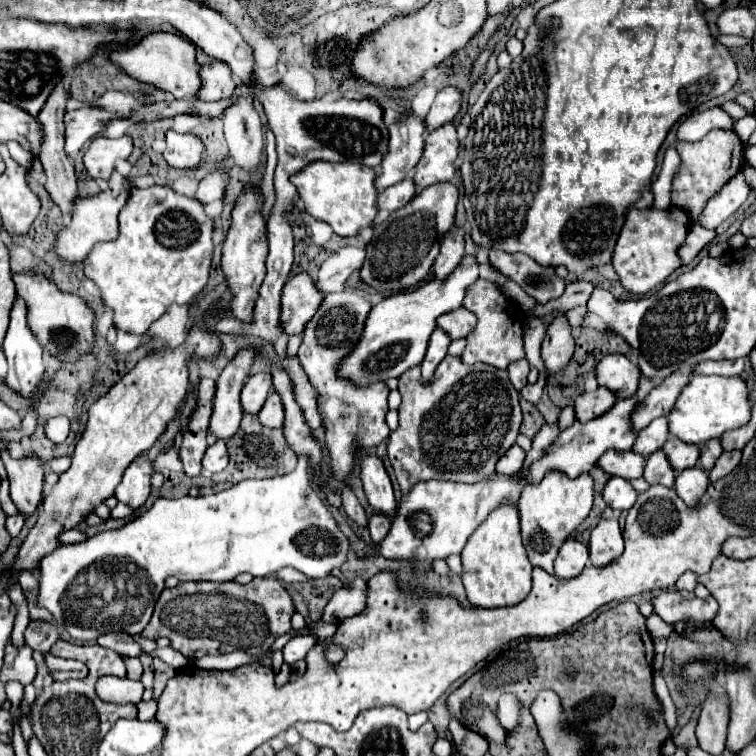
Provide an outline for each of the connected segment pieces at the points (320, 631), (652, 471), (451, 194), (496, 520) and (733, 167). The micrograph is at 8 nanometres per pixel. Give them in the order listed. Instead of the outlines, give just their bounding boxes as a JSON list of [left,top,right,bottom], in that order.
[[306,618,336,638],[644,450,674,486],[360,182,458,296],[462,506,534,608],[672,130,744,224]]

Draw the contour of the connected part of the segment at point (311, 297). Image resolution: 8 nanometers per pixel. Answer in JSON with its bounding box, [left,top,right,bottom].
[280,274,322,336]

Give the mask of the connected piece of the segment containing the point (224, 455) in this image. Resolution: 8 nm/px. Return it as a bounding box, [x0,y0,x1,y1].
[202,440,228,474]

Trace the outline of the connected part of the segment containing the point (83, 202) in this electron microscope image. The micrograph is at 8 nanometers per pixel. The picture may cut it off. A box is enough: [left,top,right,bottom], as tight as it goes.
[56,172,134,262]

